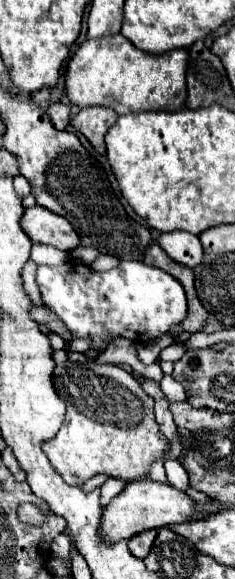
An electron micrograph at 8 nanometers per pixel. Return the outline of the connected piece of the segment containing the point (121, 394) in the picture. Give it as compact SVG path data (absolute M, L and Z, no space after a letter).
M67 360L65 364L55 368L55 390L67 404L67 416L57 432L57 436L43 444L43 452L63 476L67 484L81 486L89 478L97 474L105 474L109 478L119 478L125 482L147 478L147 472L155 460L161 460L169 448L169 440L159 432L159 424L155 422L153 398L147 396L141 384L125 370L115 364L77 364Z

